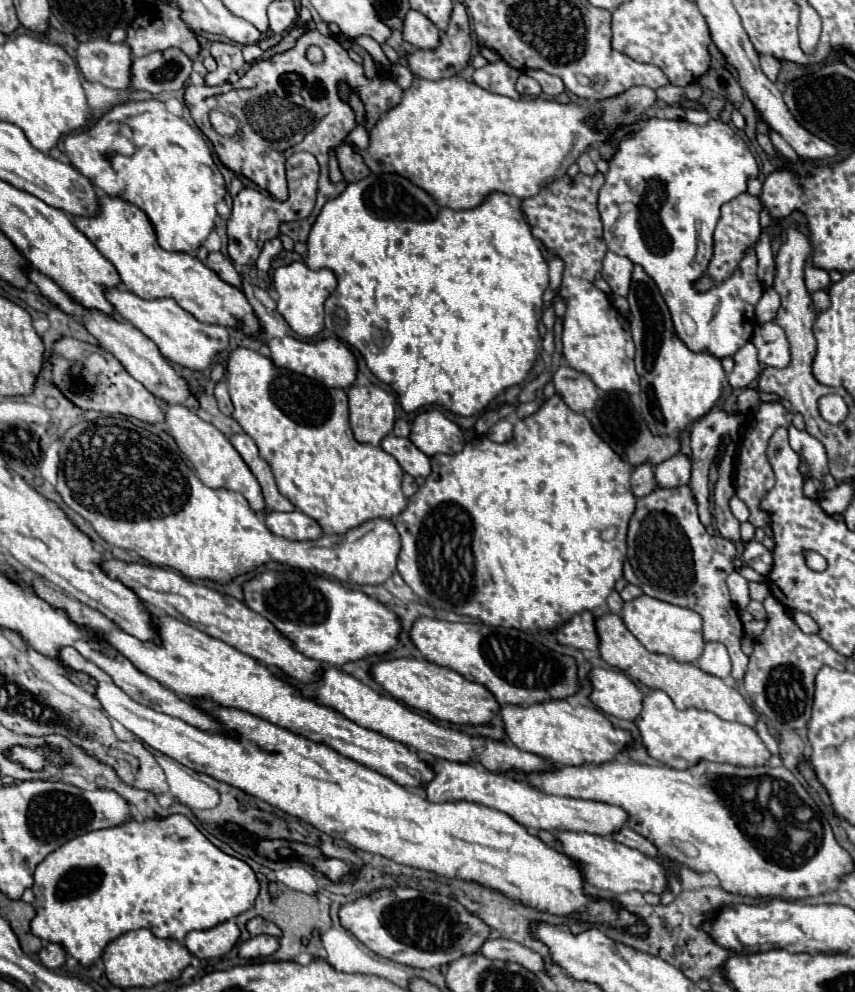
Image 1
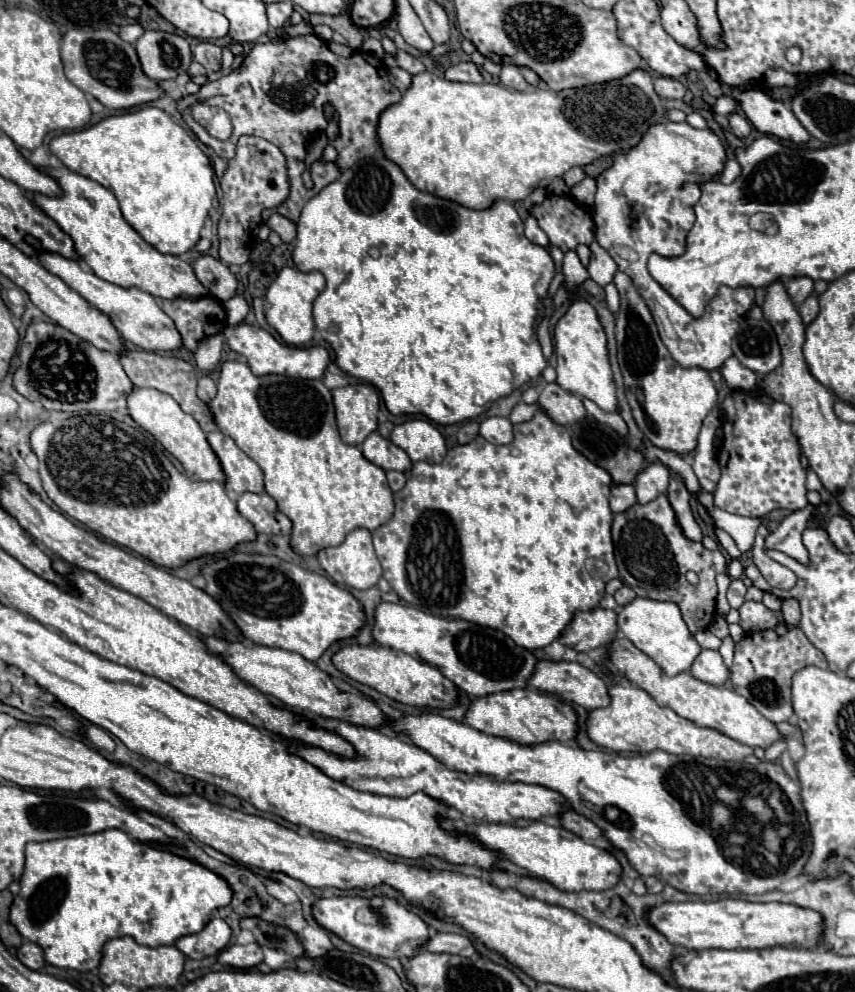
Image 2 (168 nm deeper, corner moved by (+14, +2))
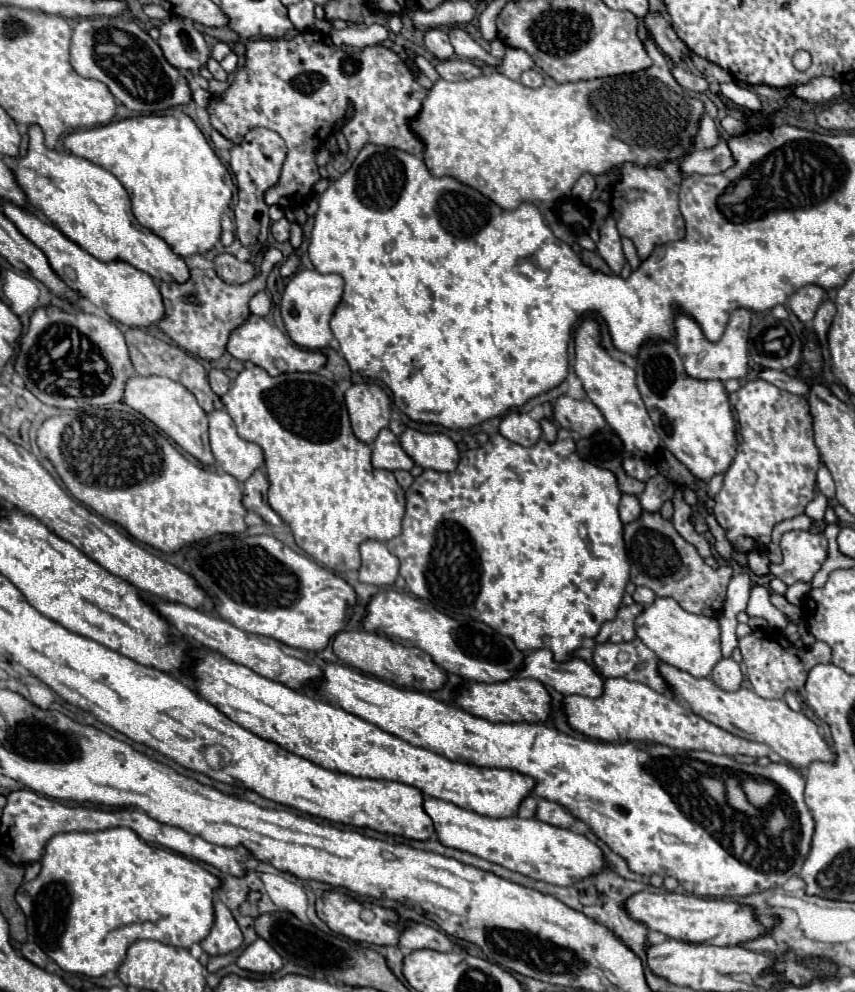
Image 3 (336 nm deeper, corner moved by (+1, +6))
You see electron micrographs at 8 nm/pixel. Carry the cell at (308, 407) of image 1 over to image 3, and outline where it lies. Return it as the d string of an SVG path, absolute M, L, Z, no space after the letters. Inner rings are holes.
M248 366L222 396L222 402L230 418L236 422L238 436L264 450L264 468L270 482L268 504L290 526L296 544L314 560L334 572L358 572L358 548L362 542L386 542L400 534L406 502L404 492L390 470L376 470L370 464L372 450L354 436L344 394L334 380L310 372L270 376L260 366Z

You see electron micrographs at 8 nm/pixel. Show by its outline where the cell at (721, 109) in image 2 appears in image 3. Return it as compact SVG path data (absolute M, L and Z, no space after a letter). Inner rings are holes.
M734 82L732 84L722 84L720 86L720 92L730 98L732 102L736 102L738 106L744 106L748 110L760 110L762 108L762 102L758 98L758 94L750 88L744 88L744 86L736 86Z

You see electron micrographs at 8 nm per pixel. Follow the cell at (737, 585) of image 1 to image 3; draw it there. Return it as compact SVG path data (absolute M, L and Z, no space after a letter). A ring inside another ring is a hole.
M754 586L750 590L750 600L748 600L746 612L748 612L748 616L764 618L778 632L784 632L784 628L788 624L786 616L770 602L770 592L762 586Z

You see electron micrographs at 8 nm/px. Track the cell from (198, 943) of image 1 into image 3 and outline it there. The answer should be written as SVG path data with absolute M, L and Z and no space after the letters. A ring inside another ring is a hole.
M216 900L214 902L214 926L206 940L200 942L202 950L208 952L210 956L218 954L228 954L242 944L242 932L232 916L232 912L226 908L224 902Z

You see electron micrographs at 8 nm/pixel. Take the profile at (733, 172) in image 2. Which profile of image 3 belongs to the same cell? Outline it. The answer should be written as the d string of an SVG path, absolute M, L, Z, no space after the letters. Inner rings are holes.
M720 142L712 150L696 150L690 158L686 158L678 168L682 178L690 174L718 174L724 172L734 164L734 158L726 146L726 142Z

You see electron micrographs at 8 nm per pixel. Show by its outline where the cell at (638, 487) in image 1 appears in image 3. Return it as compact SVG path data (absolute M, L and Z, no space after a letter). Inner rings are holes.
M624 494L620 500L620 520L624 524L630 524L630 520L638 520L640 514L642 514L642 506L638 498L632 494Z

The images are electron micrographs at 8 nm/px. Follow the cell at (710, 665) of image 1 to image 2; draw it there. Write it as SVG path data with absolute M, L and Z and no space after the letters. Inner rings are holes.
M703 648L689 672L695 678L699 678L707 684L715 684L715 686L723 686L729 680L729 668L725 666L725 662L717 650Z

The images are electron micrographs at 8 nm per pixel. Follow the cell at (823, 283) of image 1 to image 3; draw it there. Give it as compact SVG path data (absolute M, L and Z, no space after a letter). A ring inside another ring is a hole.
M804 286L792 294L788 306L802 324L808 324L814 318L814 312L818 310L818 304L824 300L824 296L826 292L820 286Z

